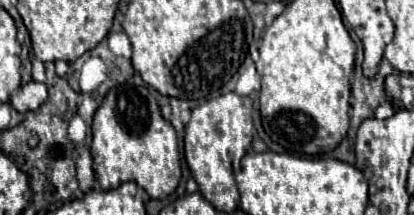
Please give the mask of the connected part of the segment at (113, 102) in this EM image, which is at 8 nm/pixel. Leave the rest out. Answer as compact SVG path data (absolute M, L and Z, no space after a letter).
M117 85L93 117L91 157L101 189L117 189L125 181L135 181L151 199L169 197L181 179L181 161L177 135L169 121L161 117L157 99L149 93L151 87Z

